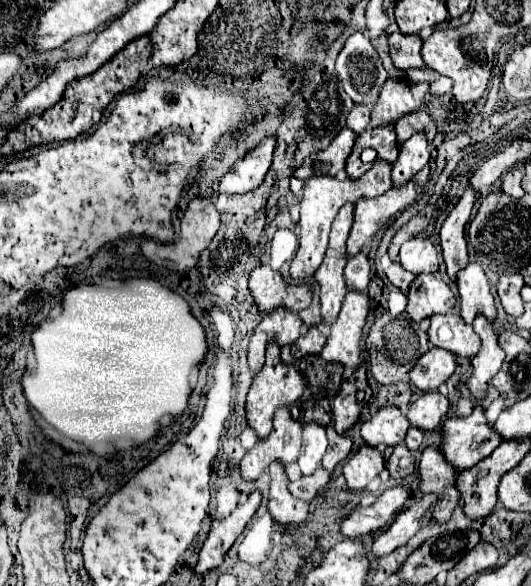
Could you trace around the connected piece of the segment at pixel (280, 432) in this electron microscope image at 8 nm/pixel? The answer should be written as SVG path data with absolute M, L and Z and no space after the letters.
M279 406L273 416L273 428L267 438L257 440L253 450L249 450L239 466L241 476L249 482L257 480L263 470L273 462L281 460L283 464L289 464L299 458L301 450L301 422L295 420L287 406Z

